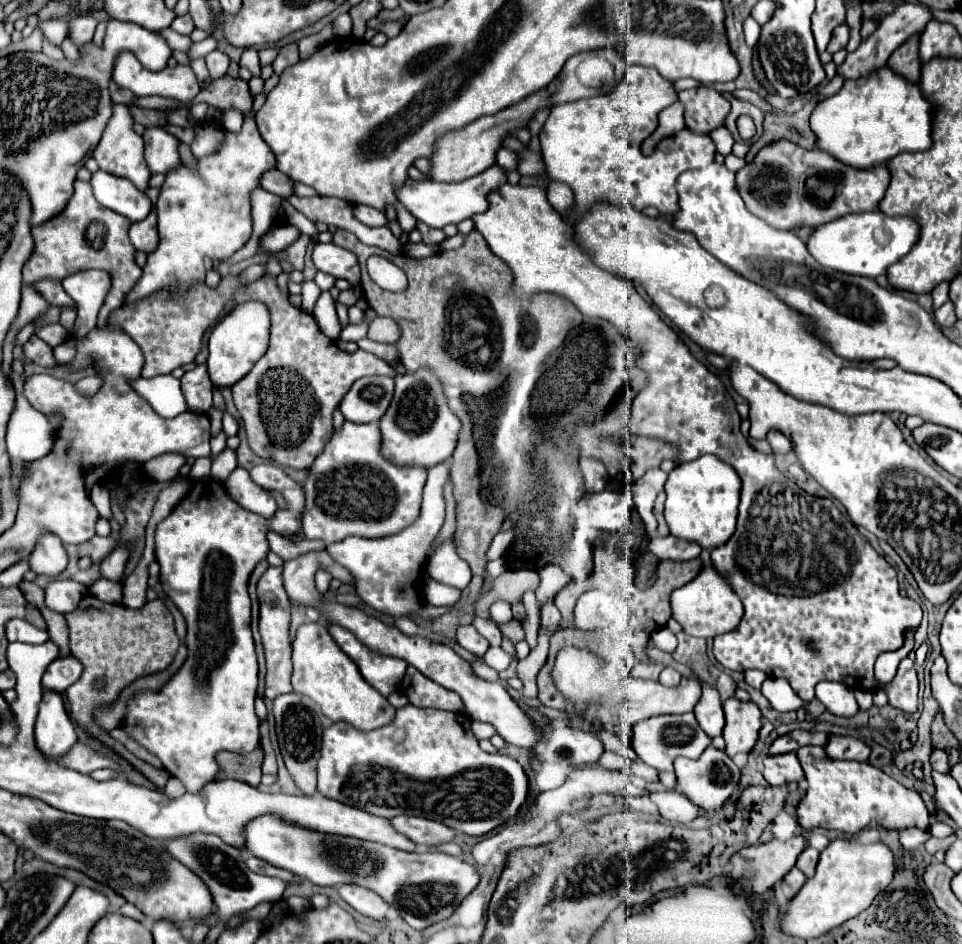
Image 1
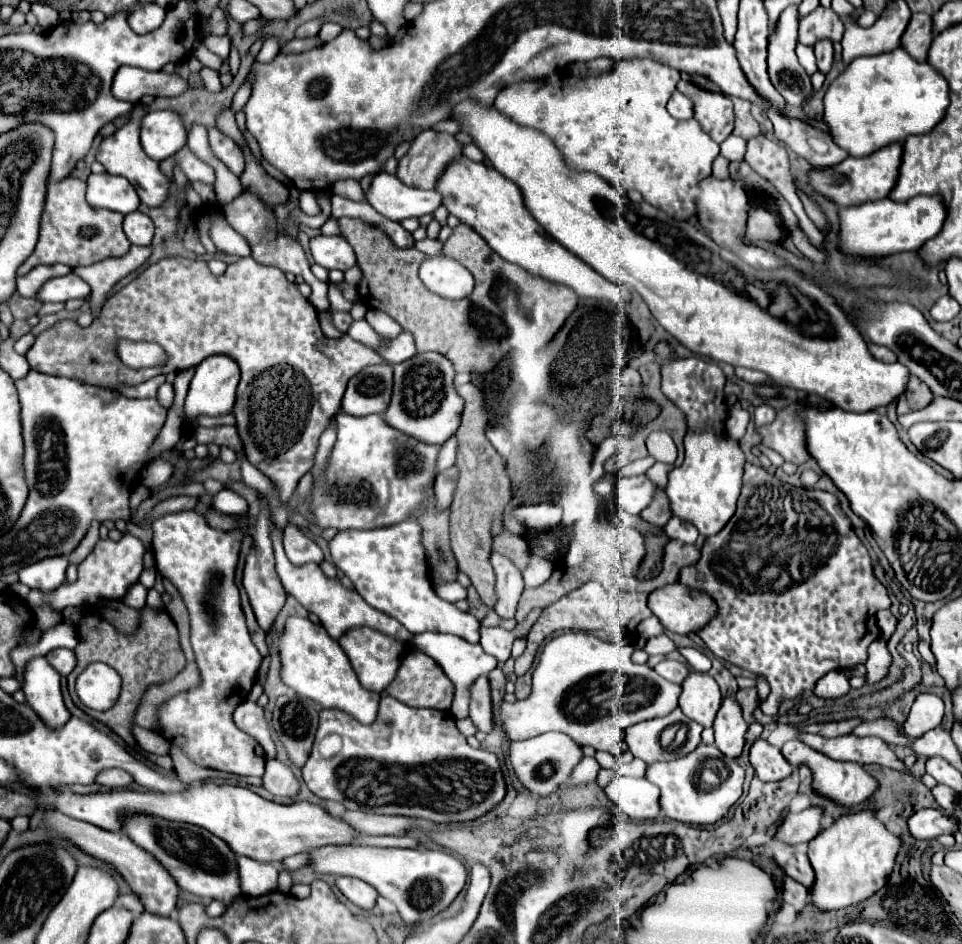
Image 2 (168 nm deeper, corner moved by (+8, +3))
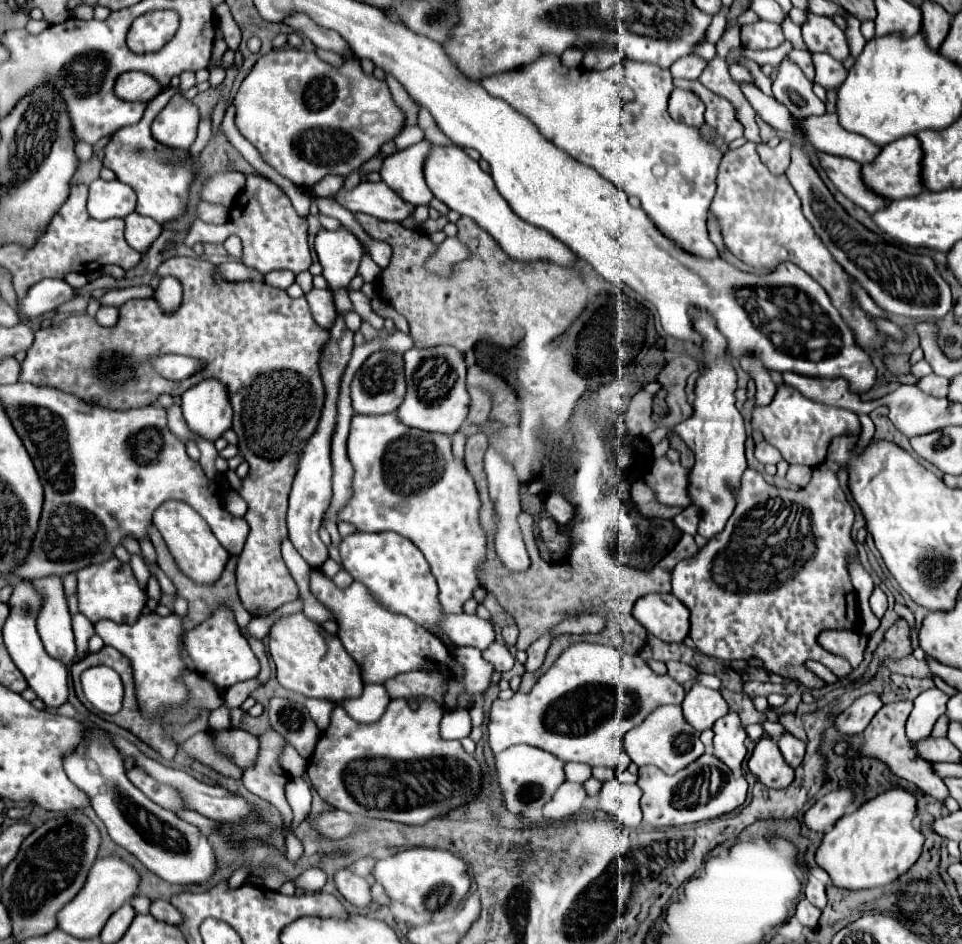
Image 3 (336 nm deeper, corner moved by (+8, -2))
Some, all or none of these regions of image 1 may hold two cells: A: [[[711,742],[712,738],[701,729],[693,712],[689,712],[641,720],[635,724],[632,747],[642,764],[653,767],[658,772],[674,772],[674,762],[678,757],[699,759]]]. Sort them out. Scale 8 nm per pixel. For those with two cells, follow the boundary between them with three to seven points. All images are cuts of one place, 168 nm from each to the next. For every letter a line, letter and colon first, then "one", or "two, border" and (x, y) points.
A: one

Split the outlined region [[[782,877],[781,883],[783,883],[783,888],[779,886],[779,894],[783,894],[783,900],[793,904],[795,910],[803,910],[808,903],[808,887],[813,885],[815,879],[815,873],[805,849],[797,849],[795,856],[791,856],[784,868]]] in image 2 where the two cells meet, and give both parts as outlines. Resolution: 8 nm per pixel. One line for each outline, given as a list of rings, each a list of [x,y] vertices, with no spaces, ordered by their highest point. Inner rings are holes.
[[[805,849],[796,850],[795,856],[791,856],[791,859],[787,862],[784,873],[805,887],[813,885],[815,873]]]
[[[786,873],[782,877],[783,888],[779,886],[779,894],[783,894],[783,900],[793,904],[795,910],[803,910],[808,903],[808,887],[798,883]]]

